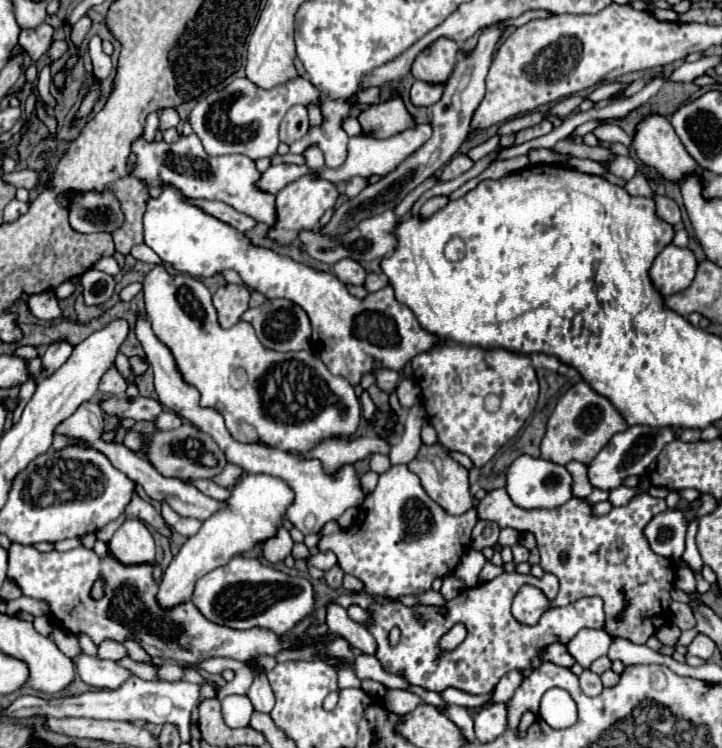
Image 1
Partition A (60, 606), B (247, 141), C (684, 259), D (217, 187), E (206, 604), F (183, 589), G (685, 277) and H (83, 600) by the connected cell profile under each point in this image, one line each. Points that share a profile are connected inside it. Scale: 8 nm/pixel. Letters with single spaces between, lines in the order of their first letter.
A H
B
C G
D
E
F

